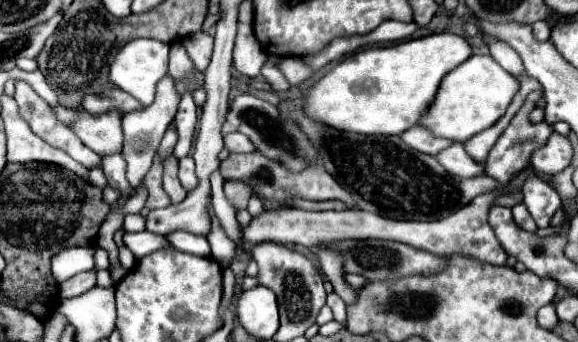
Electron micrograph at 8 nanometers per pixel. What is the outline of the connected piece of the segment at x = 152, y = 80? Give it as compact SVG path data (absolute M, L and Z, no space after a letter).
M133 39L129 41L115 57L115 63L111 65L111 73L109 79L113 85L117 85L119 89L127 91L129 95L133 95L141 105L151 105L151 101L155 99L155 87L159 83L159 79L167 77L167 59L169 59L169 43L159 43L155 39Z

